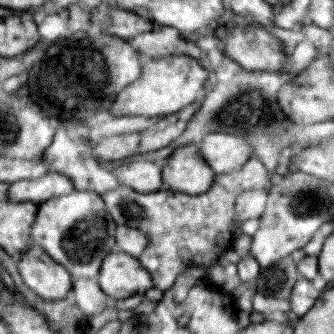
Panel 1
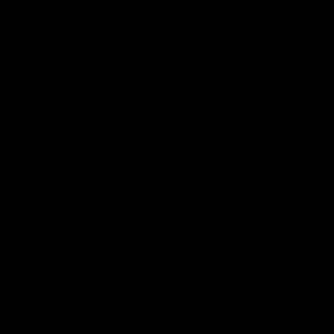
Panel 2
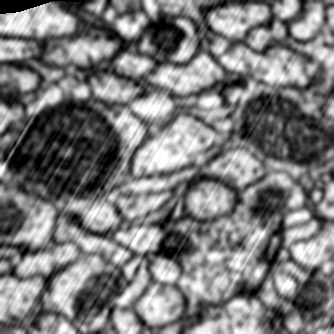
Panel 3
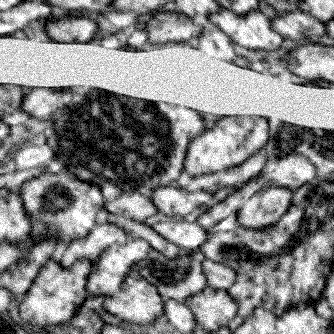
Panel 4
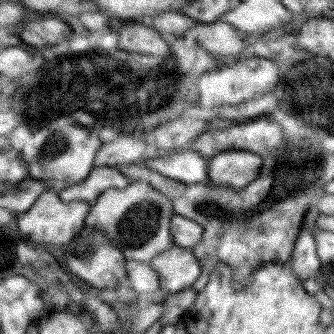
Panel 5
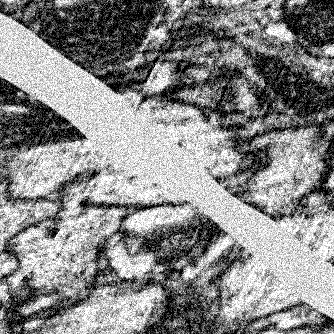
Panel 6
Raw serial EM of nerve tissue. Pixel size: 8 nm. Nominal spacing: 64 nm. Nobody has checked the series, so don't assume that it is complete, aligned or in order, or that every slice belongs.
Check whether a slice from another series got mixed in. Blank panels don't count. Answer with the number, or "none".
6

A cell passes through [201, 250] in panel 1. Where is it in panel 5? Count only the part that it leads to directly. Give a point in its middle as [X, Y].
[255, 226]

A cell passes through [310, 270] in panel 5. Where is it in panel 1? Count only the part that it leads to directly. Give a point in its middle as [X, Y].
[249, 269]

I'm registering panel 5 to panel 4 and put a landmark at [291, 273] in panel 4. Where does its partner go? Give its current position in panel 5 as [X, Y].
[259, 233]

